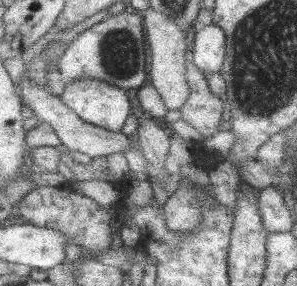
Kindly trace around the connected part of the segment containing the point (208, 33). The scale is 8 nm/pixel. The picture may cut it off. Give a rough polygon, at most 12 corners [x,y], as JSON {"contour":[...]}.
{"contour":[[215,22],[198,33],[194,62],[212,76],[225,68],[228,35]]}

